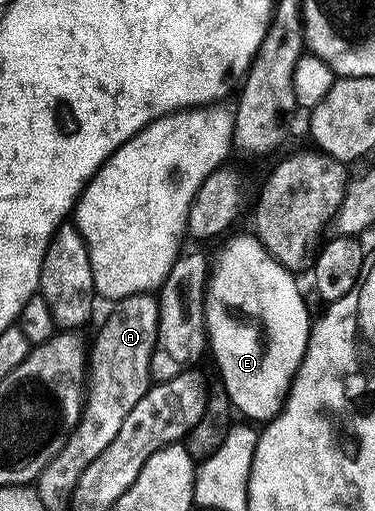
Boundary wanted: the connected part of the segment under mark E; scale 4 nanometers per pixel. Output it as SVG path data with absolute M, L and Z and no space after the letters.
M254 234L235 235L219 252L215 255L215 264L212 262L209 267L209 274L207 277L207 290L203 293L203 320L207 323L207 341L209 344L210 354L215 354L219 358L219 375L223 378L221 387L227 392L231 401L231 406L236 412L239 411L243 415L248 415L248 420L263 419L262 421L270 421L279 414L283 407L283 400L287 397L287 391L291 388L291 380L295 378L297 369L303 360L303 354L307 348L307 342L311 336L311 329L313 326L312 316L307 316L307 303L303 300L303 295L299 292L299 287L295 284L296 276L288 271L273 258L263 246L262 240Z

